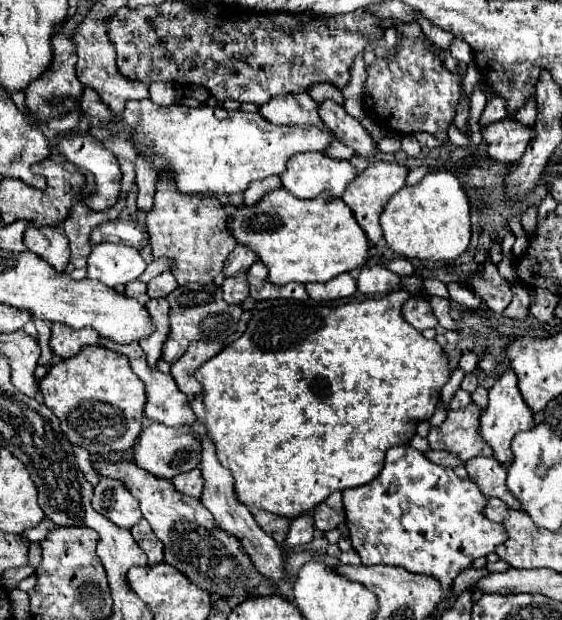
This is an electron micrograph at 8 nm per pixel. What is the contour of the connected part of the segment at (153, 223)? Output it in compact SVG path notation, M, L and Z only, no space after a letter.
M164 174L158 178L152 210L146 212L146 228L150 234L150 248L154 258L174 258L176 268L172 270L180 286L190 282L208 284L222 272L228 254L234 250L236 240L228 230L228 212L222 202L214 196L198 198L192 194L178 192L174 178Z

